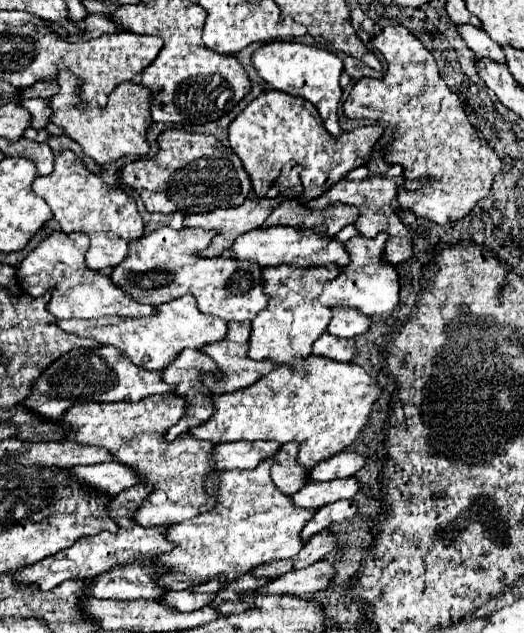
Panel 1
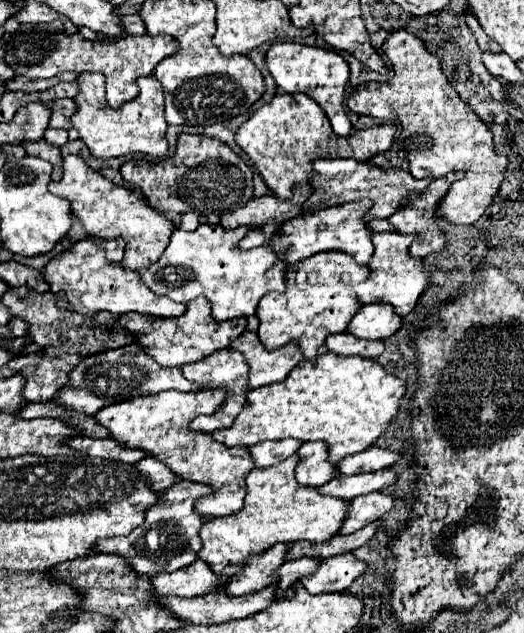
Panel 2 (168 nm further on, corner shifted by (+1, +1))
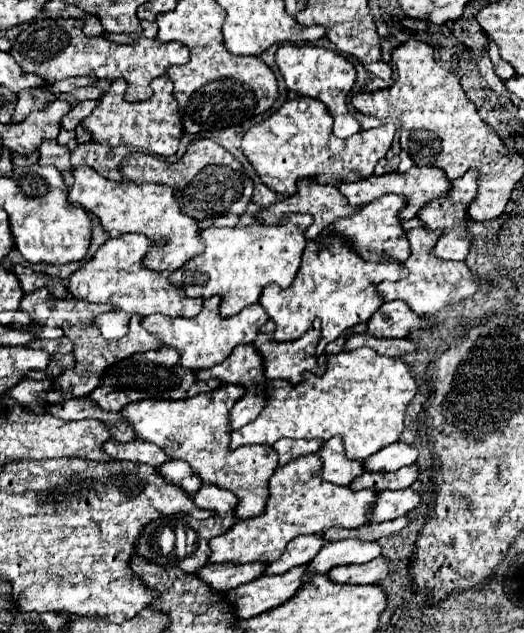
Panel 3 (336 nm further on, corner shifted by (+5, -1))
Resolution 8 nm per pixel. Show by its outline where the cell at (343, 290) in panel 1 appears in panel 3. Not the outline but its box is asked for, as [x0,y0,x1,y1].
[377,228,481,314]

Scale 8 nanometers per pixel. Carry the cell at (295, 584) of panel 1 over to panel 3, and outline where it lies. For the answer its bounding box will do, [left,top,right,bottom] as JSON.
[329,556,389,584]

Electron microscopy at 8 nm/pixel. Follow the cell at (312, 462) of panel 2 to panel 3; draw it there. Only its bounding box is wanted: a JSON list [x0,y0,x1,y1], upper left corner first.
[319,436,363,486]

